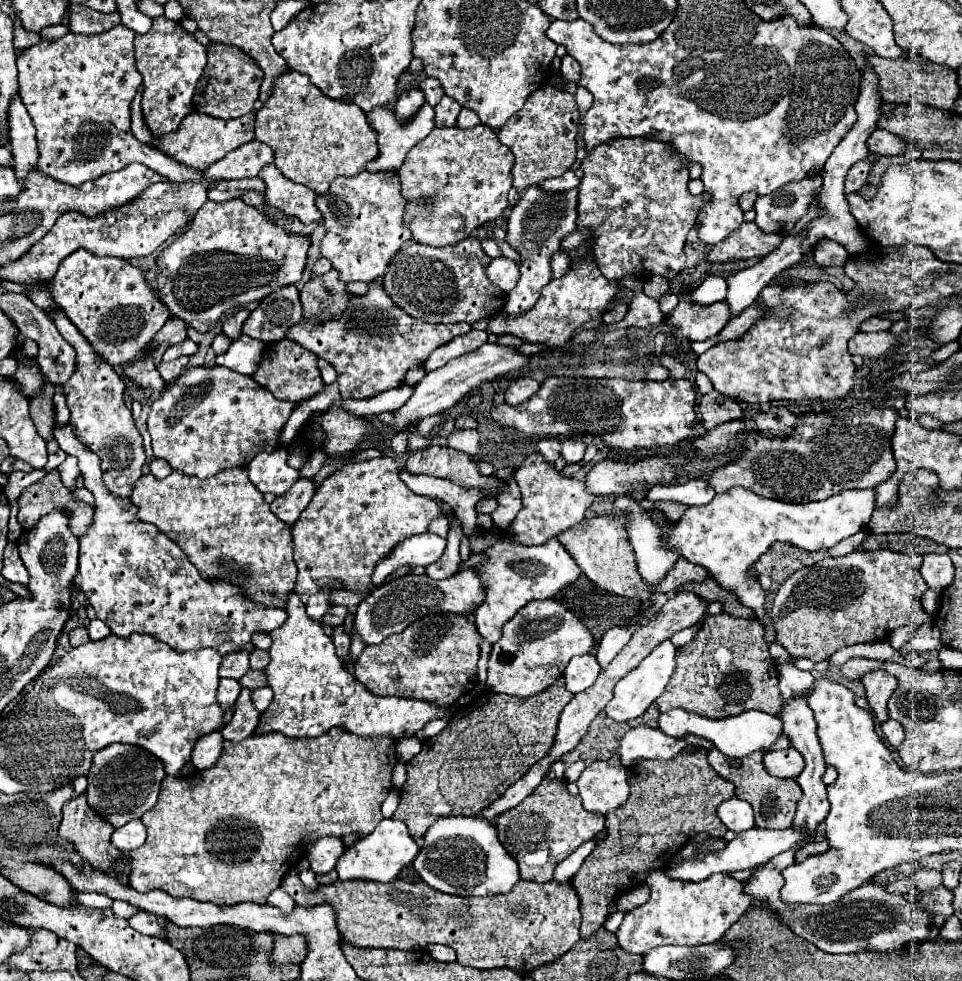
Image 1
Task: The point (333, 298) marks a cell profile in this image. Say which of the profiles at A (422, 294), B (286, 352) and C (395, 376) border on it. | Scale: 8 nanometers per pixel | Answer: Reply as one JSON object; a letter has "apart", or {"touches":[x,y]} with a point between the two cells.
{"A":"apart","B":"apart","C":{"touches":[335,316]}}

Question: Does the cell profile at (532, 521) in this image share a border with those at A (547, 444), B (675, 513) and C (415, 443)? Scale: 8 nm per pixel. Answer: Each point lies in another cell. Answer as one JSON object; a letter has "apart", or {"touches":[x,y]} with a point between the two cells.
{"A":{"touches":[544,457]},"B":"apart","C":"apart"}

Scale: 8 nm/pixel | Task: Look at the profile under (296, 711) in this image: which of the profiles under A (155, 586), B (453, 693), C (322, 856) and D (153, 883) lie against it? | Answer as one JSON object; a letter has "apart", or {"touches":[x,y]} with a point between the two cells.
{"A":{"touches":[281,623]},"B":{"touches":[399,696]},"C":"apart","D":{"touches":[326,732]}}

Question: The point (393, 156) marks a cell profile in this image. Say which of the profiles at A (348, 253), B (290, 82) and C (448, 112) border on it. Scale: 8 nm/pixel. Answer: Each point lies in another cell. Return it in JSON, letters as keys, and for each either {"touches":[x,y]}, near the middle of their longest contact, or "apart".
{"A":{"touches":[380,170]},"B":{"touches":[376,141]},"C":{"touches":[434,117]}}

